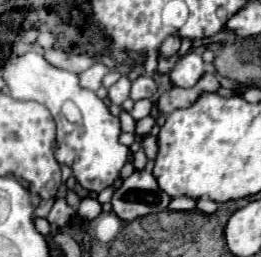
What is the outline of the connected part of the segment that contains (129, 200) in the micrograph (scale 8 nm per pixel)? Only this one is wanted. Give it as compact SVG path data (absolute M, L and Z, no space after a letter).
M135 170L111 196L113 212L125 222L167 210L169 202L171 198L157 186L157 180L147 170Z

